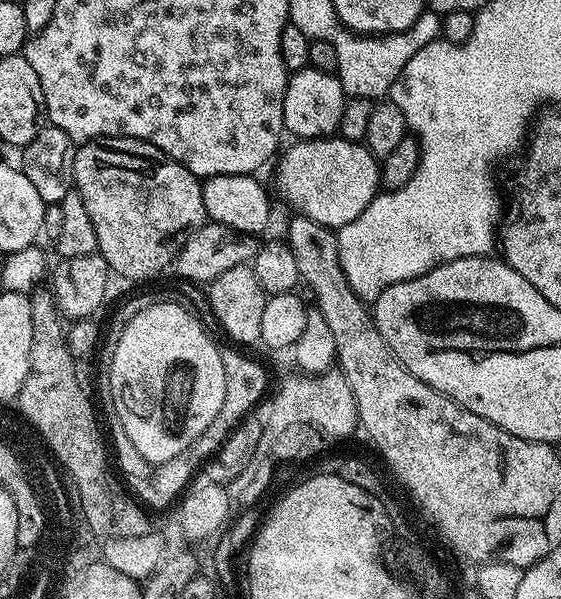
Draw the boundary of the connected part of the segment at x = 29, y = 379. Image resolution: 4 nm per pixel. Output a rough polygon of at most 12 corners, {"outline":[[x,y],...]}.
{"outline":[[48,290],[31,293],[19,415],[76,472],[107,538],[153,531],[108,469],[85,385]]}

